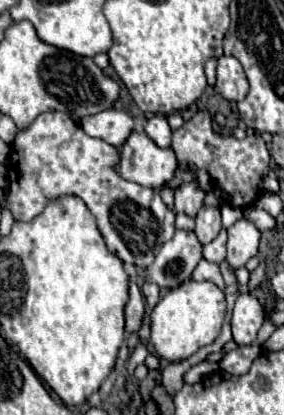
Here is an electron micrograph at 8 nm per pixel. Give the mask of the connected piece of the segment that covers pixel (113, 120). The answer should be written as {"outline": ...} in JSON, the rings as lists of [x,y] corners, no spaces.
{"outline":[[[105,110],[97,116],[87,116],[81,120],[81,128],[91,138],[101,138],[107,144],[119,148],[125,136],[133,132],[133,120],[121,110]]]}

